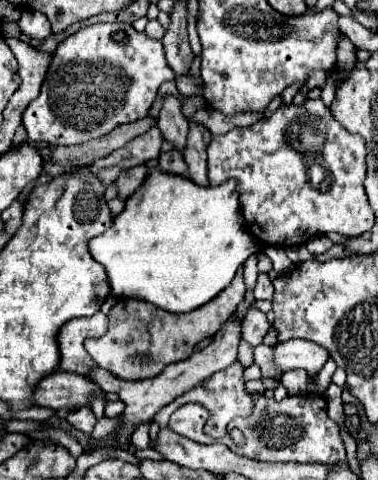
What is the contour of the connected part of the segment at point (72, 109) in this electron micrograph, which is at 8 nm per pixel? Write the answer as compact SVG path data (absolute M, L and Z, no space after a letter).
M128 23L88 25L56 47L40 95L30 101L22 113L22 123L30 139L44 139L56 145L84 145L96 137L110 133L122 123L132 123L146 117L160 85L170 79L174 79L174 73L170 73L170 67L166 65L162 41L136 31Z

